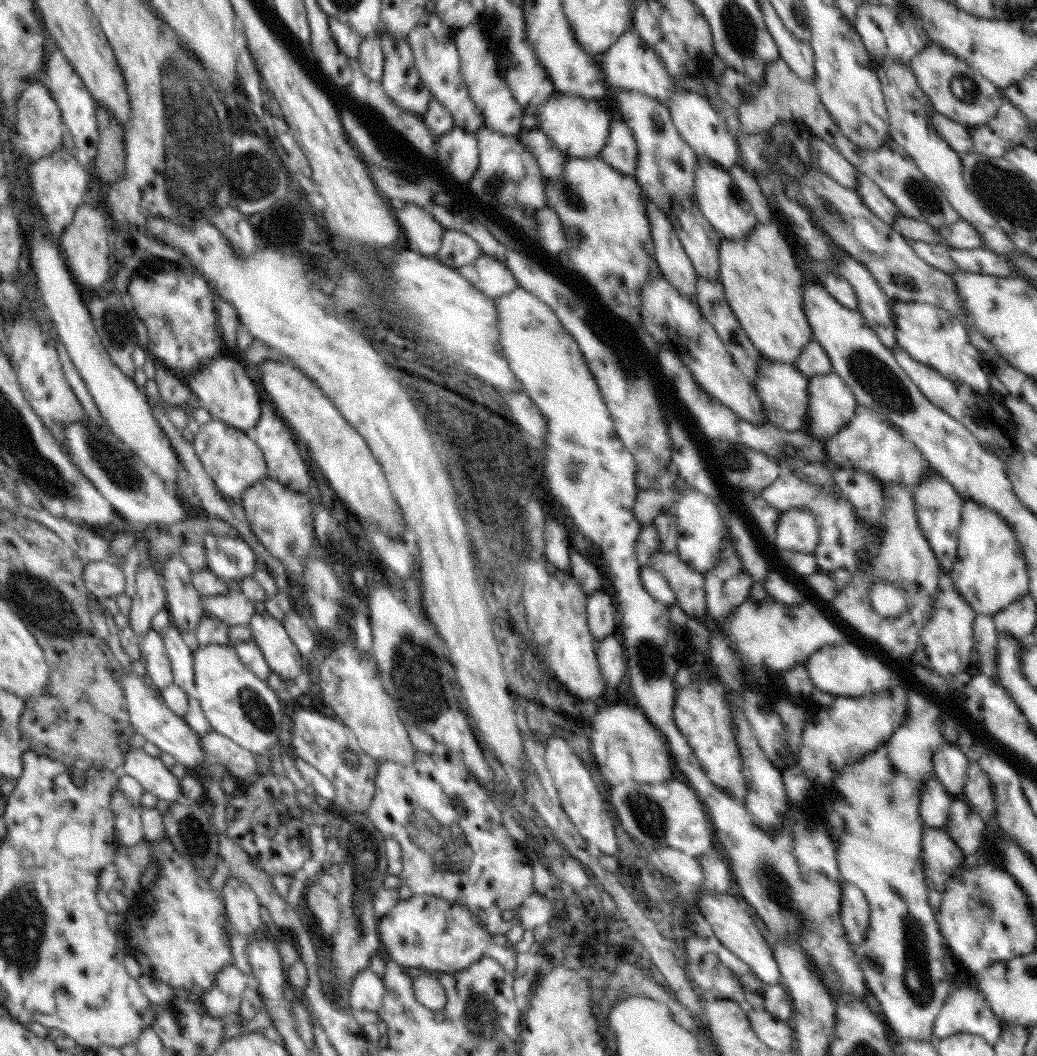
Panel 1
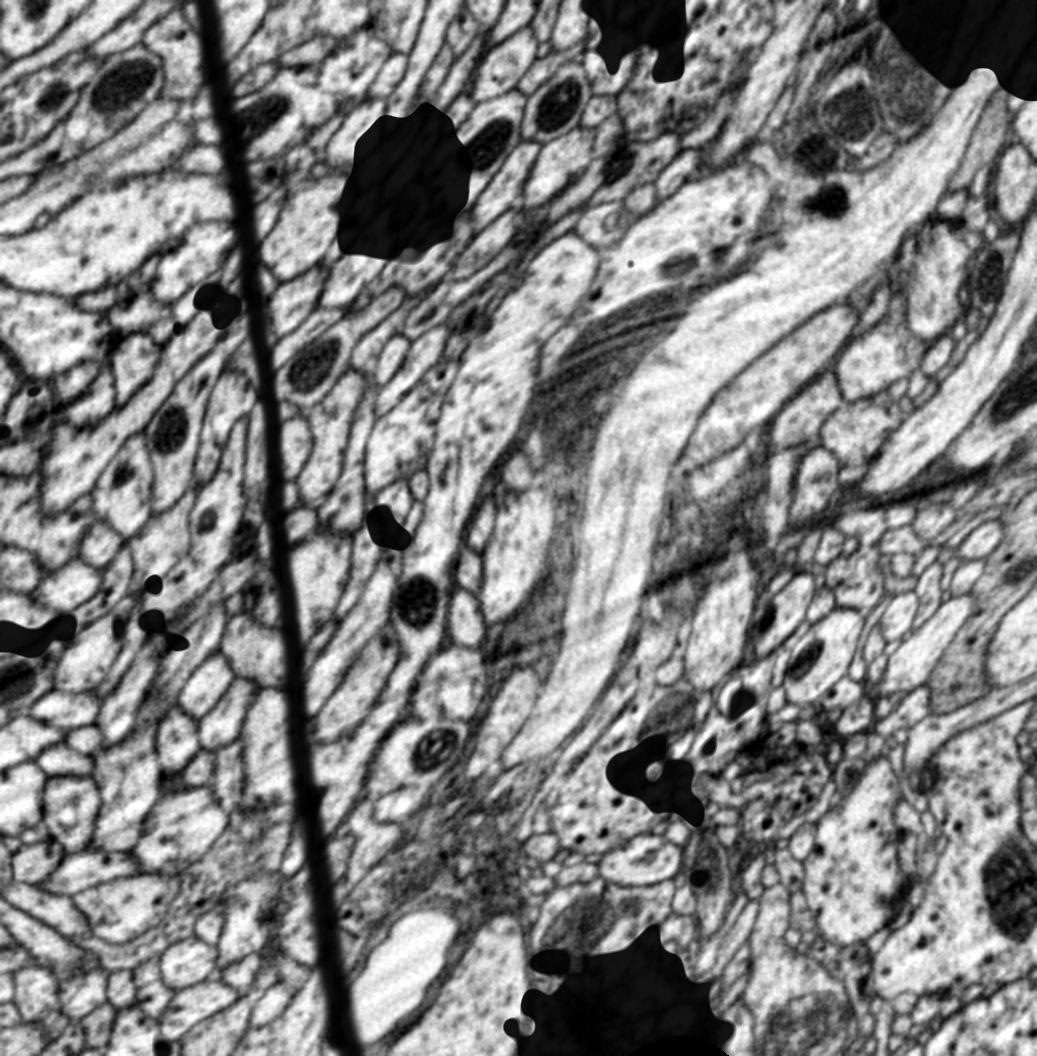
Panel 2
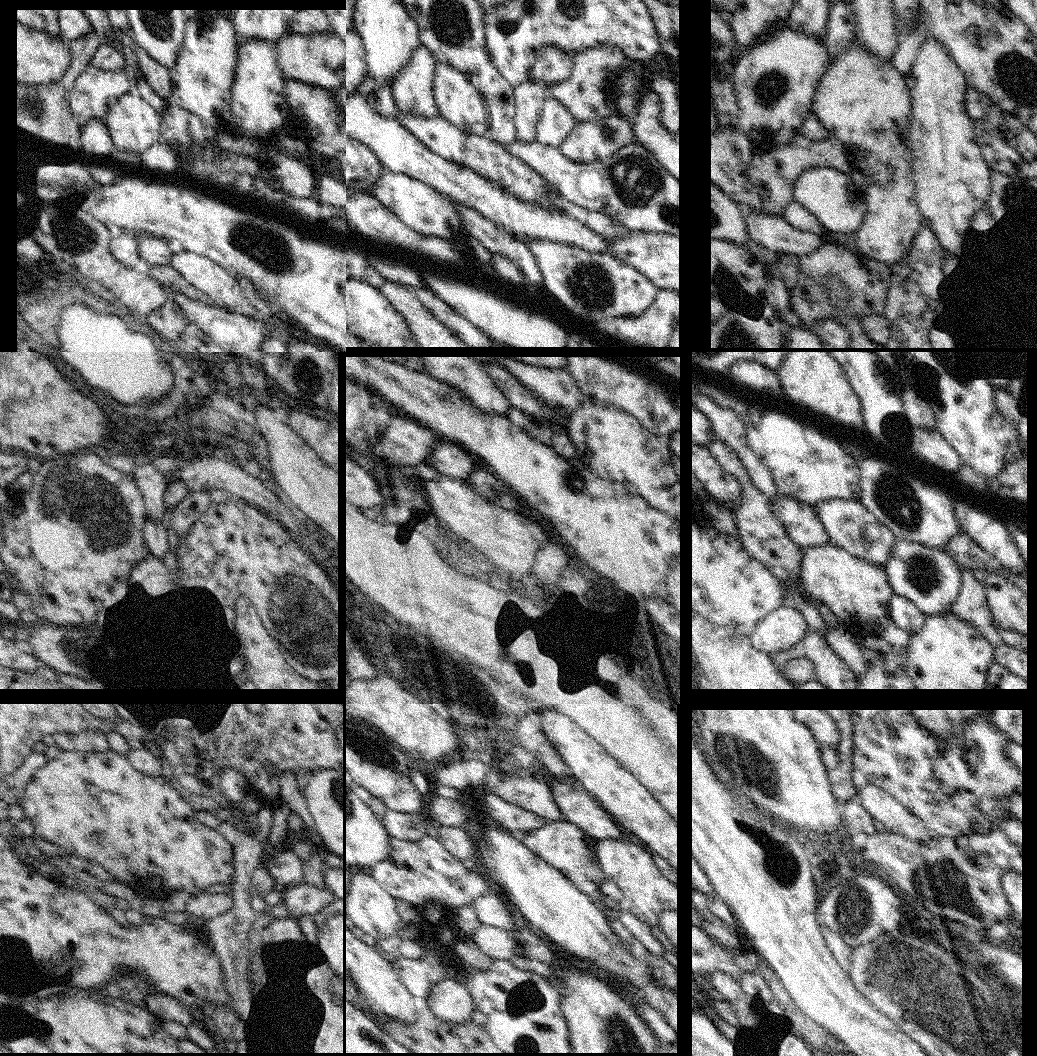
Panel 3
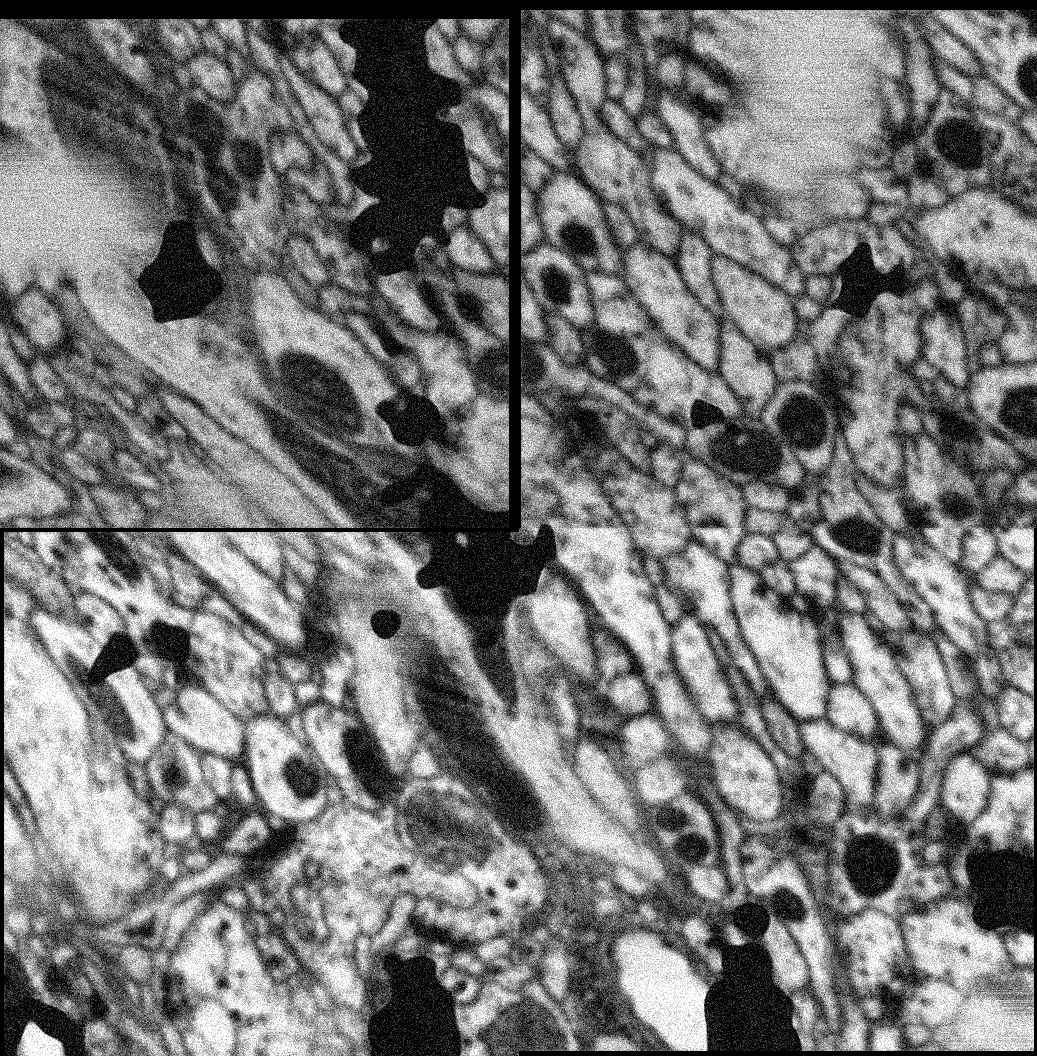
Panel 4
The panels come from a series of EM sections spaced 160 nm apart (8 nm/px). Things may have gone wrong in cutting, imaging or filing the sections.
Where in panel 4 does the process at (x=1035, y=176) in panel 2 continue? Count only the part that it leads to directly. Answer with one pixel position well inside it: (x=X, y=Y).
(x=37, y=319)

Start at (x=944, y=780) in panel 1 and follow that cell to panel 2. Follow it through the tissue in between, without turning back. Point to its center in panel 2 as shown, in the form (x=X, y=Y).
(x=211, y=681)

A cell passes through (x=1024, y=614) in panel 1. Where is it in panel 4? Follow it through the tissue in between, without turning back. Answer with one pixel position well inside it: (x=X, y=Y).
(x=1001, y=577)

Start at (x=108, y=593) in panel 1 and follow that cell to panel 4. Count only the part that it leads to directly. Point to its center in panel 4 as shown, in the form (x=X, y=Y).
(x=99, y=619)

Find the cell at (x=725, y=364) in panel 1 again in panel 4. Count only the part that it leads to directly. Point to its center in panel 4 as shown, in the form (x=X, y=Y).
(x=651, y=278)

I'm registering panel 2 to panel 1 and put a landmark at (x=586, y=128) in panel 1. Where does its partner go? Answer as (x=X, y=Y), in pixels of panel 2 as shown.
(x=486, y=79)

